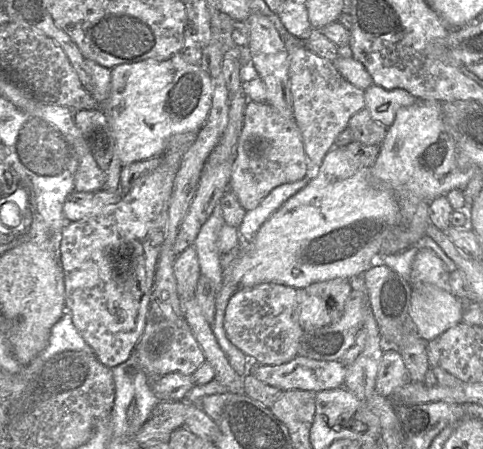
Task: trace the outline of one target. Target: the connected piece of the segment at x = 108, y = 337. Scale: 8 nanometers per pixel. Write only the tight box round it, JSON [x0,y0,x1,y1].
[61,131,197,368]

